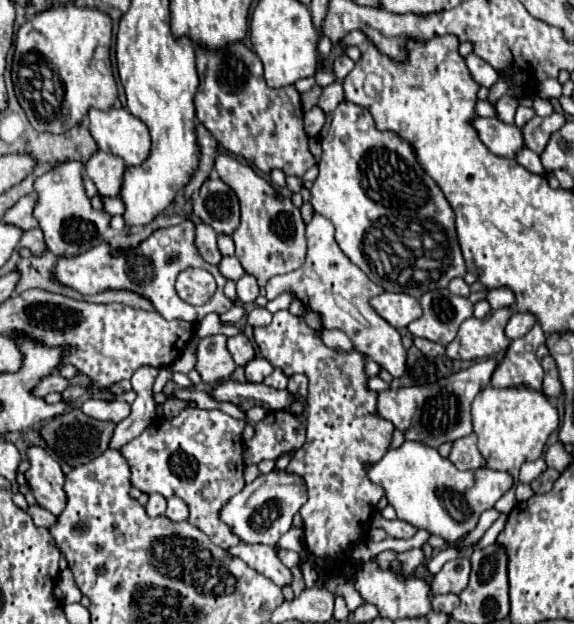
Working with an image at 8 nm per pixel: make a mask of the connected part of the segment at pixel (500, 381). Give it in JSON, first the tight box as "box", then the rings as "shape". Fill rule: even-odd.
{"box":[490,325,546,389],"shape":[[[538,325],[538,333],[528,333],[512,341],[502,361],[498,363],[490,383],[494,387],[510,387],[518,383],[526,383],[532,389],[542,389],[544,371],[536,357],[536,349],[544,341],[546,341],[546,335],[540,325]]]}

